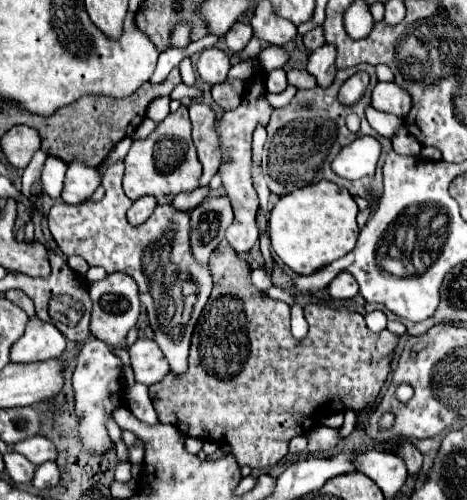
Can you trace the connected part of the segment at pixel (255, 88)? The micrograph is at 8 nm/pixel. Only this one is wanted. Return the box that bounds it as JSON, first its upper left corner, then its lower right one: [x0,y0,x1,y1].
[217,74,273,254]

